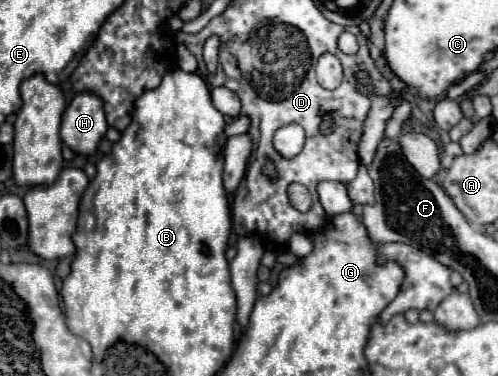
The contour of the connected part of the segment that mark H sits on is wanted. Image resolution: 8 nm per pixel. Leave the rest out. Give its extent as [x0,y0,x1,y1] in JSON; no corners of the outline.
[61,91,107,155]

